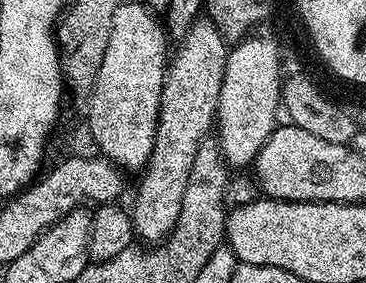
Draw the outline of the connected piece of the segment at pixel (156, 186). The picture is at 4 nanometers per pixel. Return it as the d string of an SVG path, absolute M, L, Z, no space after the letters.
M207 19L196 20L177 45L180 46L171 50L164 75L152 154L136 189L136 202L130 205L135 236L144 243L159 243L176 227L194 155L198 155L198 147L214 129L216 104L230 50L224 36Z

